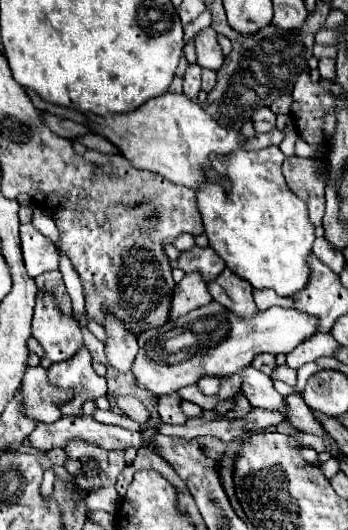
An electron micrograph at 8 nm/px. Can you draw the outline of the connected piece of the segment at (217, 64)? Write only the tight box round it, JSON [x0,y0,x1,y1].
[196,28,224,72]

